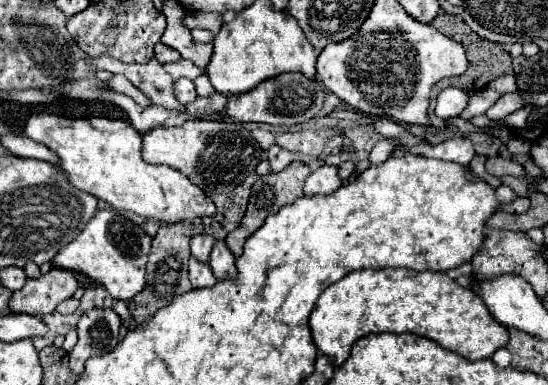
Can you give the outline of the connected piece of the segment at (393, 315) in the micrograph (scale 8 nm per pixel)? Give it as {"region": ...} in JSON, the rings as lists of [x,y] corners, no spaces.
{"region":[[[383,268],[383,270],[355,270],[341,278],[339,282],[331,284],[317,300],[313,312],[311,312],[311,336],[321,354],[325,354],[331,364],[337,368],[341,366],[351,352],[351,344],[357,342],[361,336],[371,332],[411,332],[417,336],[425,336],[429,340],[435,340],[443,348],[457,352],[459,356],[467,360],[481,360],[491,358],[493,352],[507,344],[509,334],[507,328],[503,328],[491,312],[487,312],[487,306],[483,300],[469,288],[461,288],[453,278],[449,278],[445,272],[413,272],[407,268]]]}

